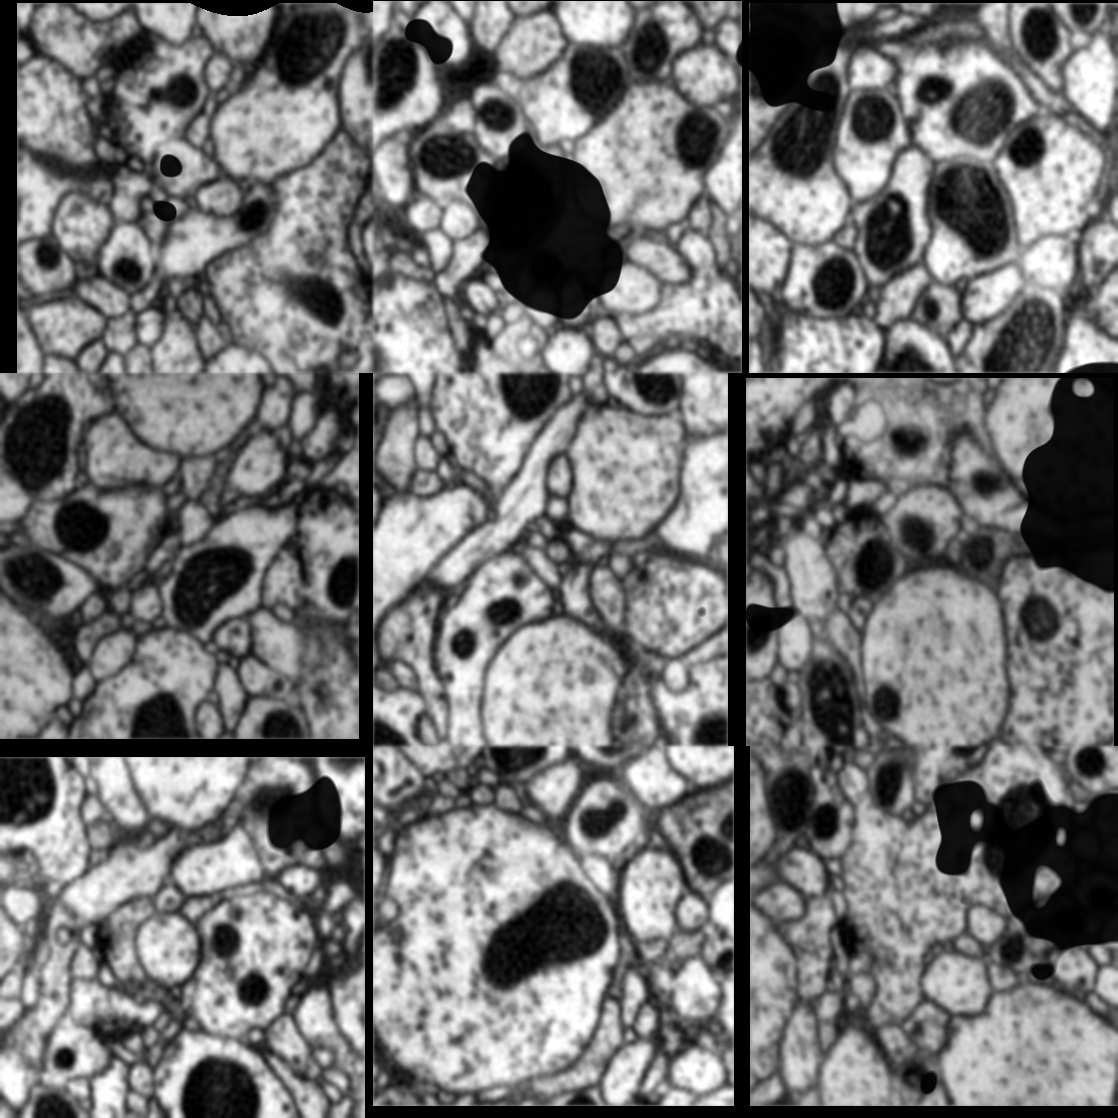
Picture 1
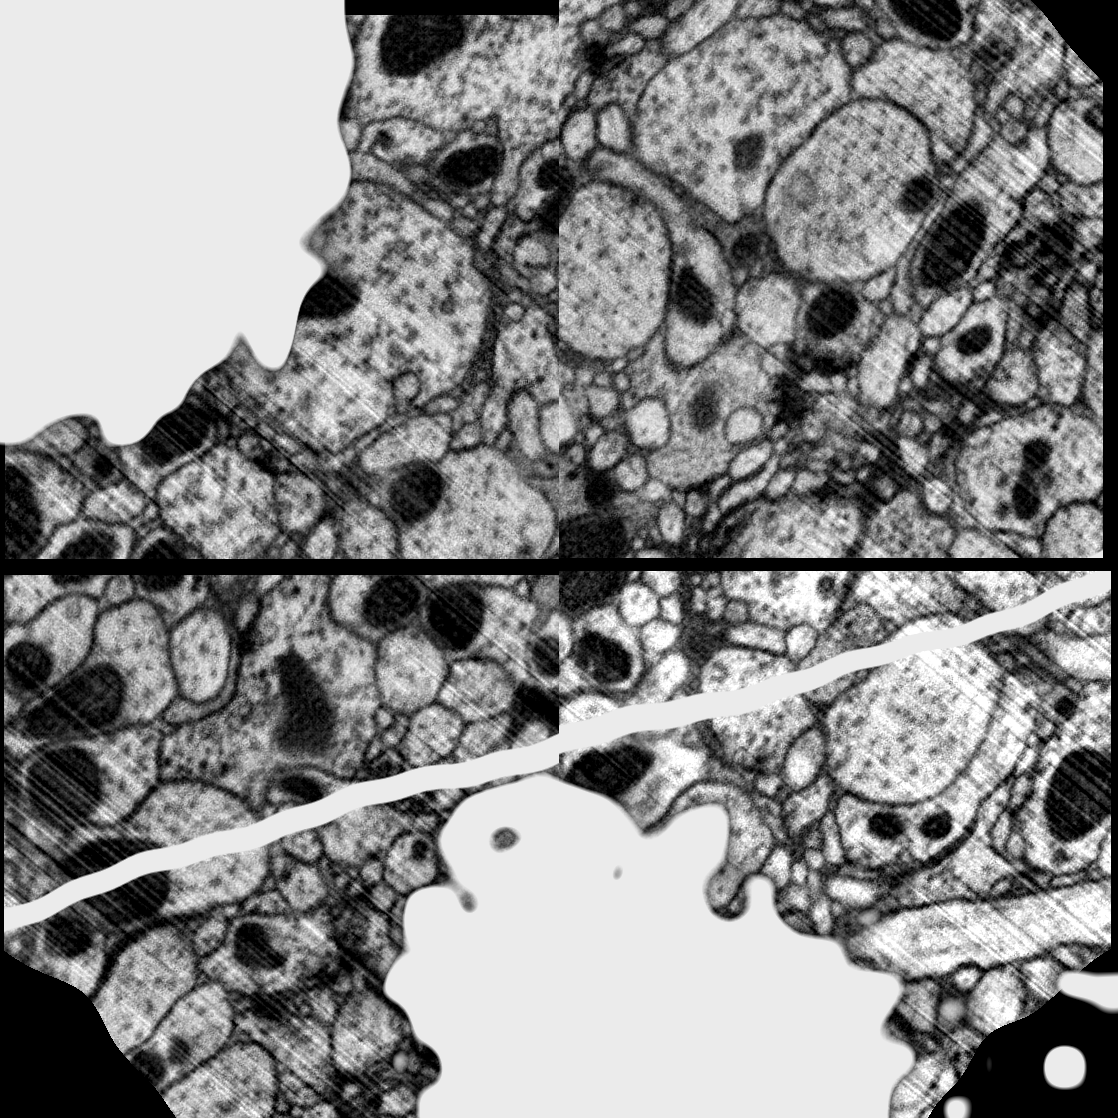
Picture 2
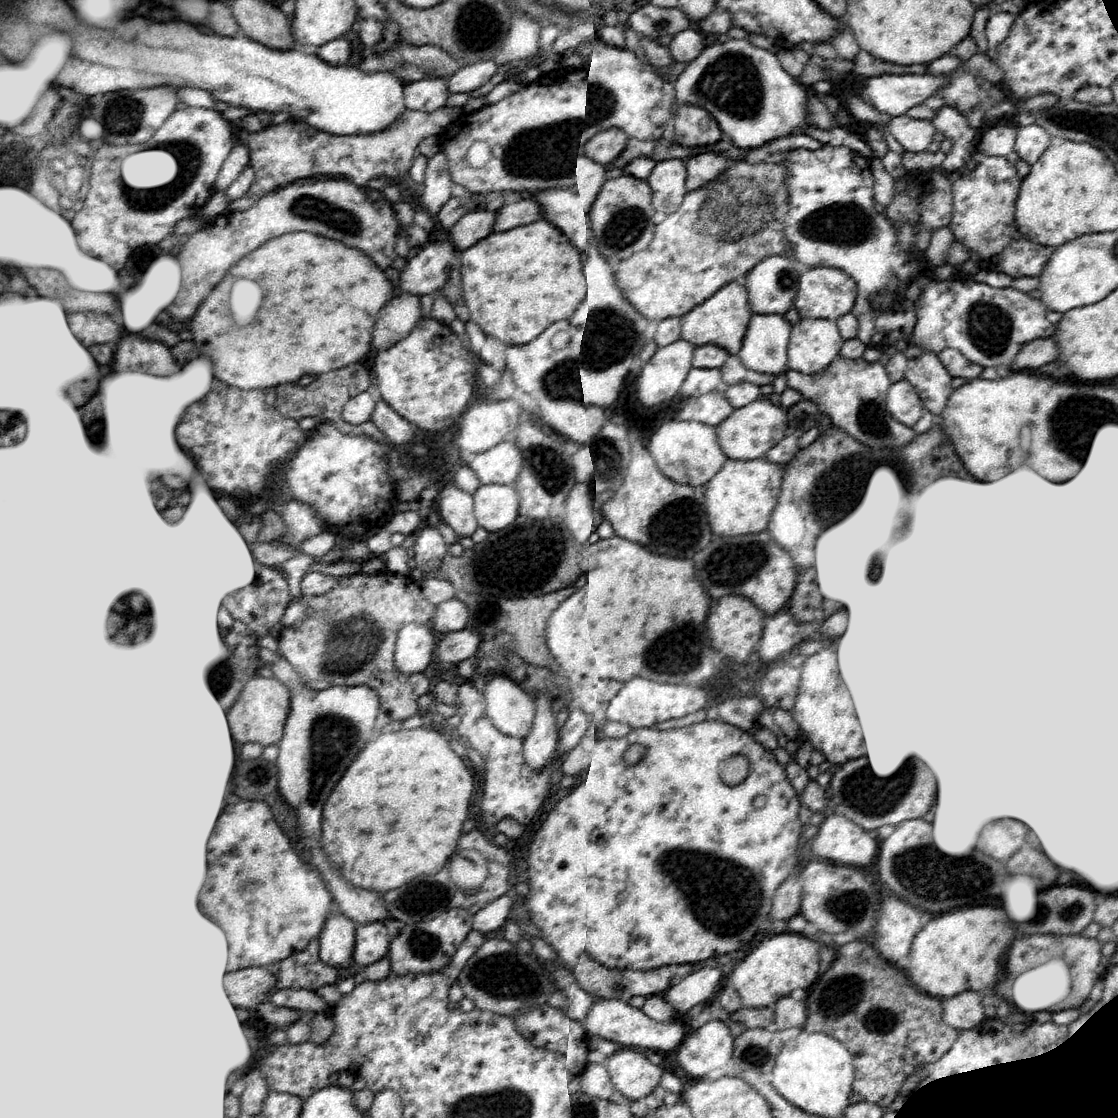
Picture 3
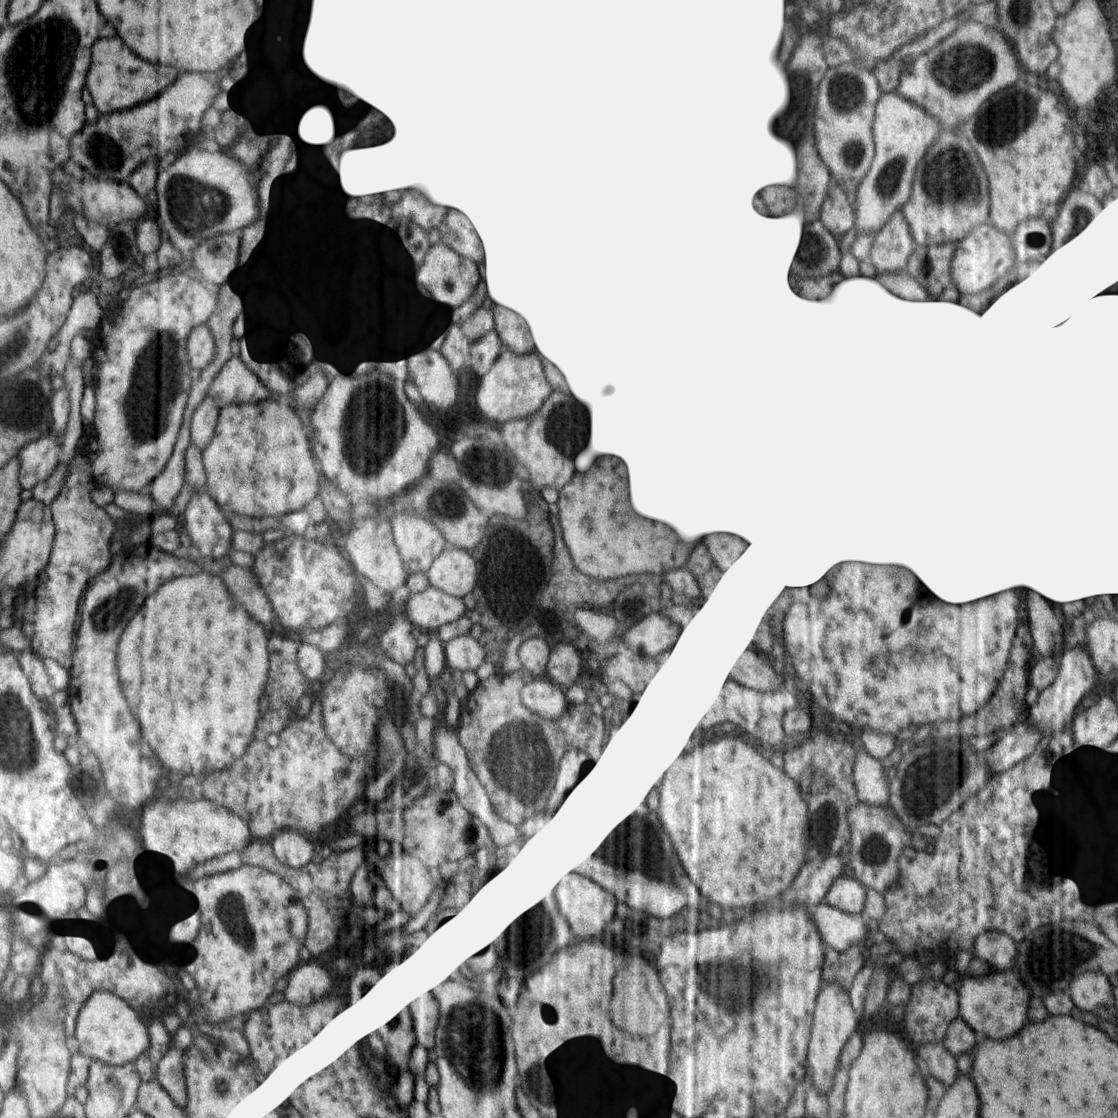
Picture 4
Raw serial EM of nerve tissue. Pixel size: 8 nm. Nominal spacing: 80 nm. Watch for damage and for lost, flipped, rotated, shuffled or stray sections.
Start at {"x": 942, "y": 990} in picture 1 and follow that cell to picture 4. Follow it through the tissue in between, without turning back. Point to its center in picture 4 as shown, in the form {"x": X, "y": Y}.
{"x": 996, "y": 1006}

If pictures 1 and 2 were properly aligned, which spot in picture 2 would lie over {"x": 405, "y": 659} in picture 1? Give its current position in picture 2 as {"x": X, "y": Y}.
{"x": 991, "y": 856}

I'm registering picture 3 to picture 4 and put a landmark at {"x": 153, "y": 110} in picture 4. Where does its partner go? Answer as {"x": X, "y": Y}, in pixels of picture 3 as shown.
{"x": 802, "y": 3}

